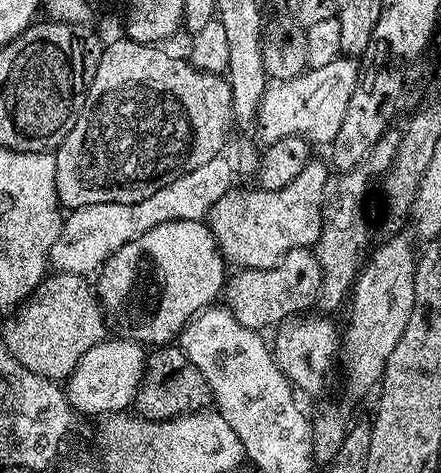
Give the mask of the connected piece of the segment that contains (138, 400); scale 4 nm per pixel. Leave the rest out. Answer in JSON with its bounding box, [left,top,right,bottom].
[134,346,211,420]

